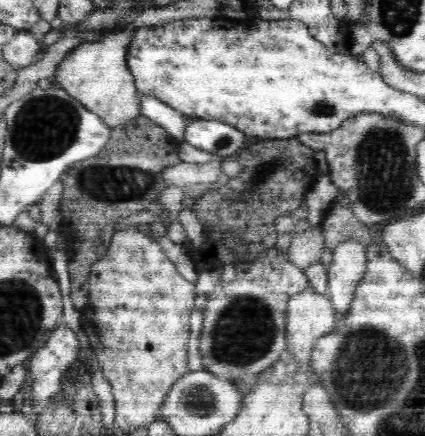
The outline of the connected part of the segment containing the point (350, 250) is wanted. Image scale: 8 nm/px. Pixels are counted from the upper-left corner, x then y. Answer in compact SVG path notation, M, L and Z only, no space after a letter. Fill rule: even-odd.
M349 238L332 251L333 260L327 269L326 293L339 317L347 314L347 310L351 308L351 302L355 298L353 290L365 275L367 264L365 248L354 238Z

